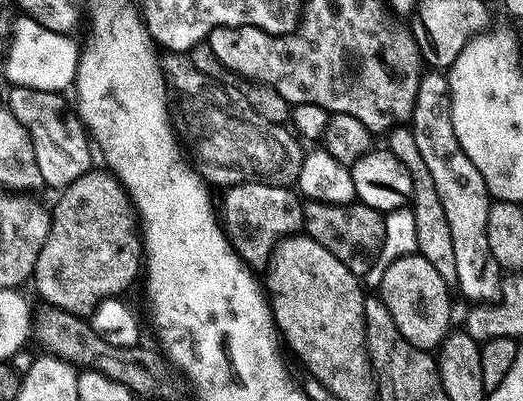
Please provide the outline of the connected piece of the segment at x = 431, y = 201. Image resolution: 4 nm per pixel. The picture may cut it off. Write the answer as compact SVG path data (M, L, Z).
M396 125L387 132L386 150L394 153L402 165L406 165L406 173L410 173L412 194L410 196L410 210L414 217L415 236L417 238L417 252L442 276L442 281L455 284L456 270L454 269L454 244L450 237L450 224L446 221L446 213L442 209L442 201L438 197L438 189L426 161L422 161L422 153L418 150L418 141L414 141L411 126Z

